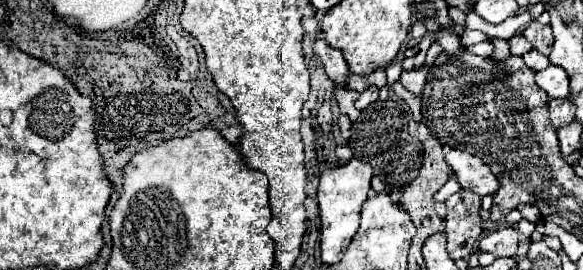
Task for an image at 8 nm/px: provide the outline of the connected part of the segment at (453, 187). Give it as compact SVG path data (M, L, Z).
M451 177L449 181L447 181L447 185L435 195L435 201L447 201L453 193L457 193L461 187L459 187L459 183L457 183L457 179L455 177Z

